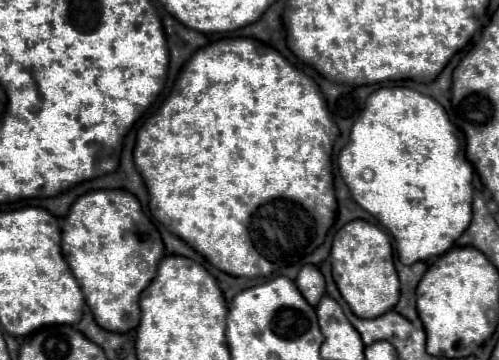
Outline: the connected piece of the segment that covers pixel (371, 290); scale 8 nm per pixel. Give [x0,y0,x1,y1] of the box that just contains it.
[330,220,400,318]

